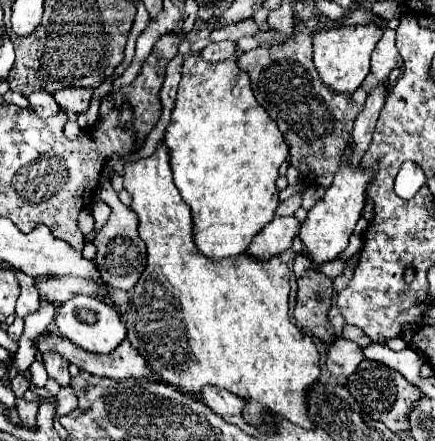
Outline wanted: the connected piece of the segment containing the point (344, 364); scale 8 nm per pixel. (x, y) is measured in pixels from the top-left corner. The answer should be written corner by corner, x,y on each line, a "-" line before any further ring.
336,337
334,343
328,347
326,367
332,375
352,375
362,359
364,353
356,343
344,337

